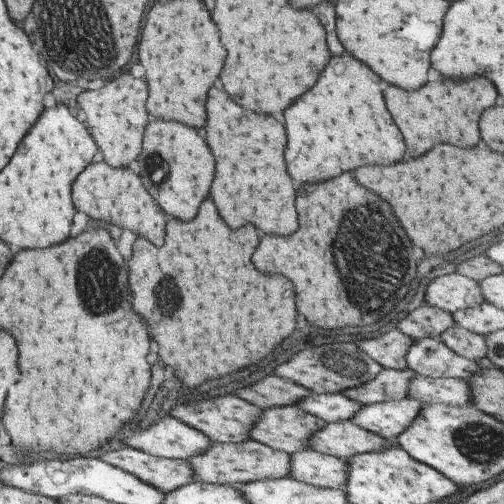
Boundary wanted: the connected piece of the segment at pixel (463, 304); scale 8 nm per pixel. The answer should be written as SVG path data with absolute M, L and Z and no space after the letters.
M458 272L436 278L426 290L425 302L453 313L482 304L485 300L480 283Z

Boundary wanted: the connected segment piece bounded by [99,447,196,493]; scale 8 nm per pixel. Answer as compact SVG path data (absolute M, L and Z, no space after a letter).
M120 448L104 454L99 459L133 474L146 484L151 484L165 493L196 481L193 478L195 472L187 460L165 459L137 448Z

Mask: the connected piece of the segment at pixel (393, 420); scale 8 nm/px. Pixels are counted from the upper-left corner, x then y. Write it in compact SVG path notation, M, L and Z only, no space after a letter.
M406 396L400 400L365 405L350 421L390 441L412 426L423 406Z

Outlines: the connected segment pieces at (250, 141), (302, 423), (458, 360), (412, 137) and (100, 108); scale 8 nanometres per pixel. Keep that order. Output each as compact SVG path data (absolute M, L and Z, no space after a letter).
M216 88L208 92L206 112L206 144L216 160L216 176L210 196L214 198L222 220L232 230L252 224L264 234L294 234L298 230L294 208L296 194L284 162L284 126L270 116L260 116L240 108L226 92Z
M298 405L272 407L262 412L261 420L249 435L255 441L289 455L308 449L311 438L327 425L325 420Z
M440 338L416 340L405 357L408 368L425 377L470 381L481 370L478 360L473 361L456 354Z
M486 78L464 80L464 82L434 80L416 92L404 92L396 86L386 86L384 98L396 126L400 128L406 140L408 154L412 158L418 158L428 150L432 150L436 144L444 144L444 142L460 148L476 146L480 142L478 118L486 108L496 104L498 92L494 84Z
M124 74L118 80L112 80L110 84L94 92L80 94L78 106L84 110L88 130L94 136L100 152L104 154L104 162L108 162L110 166L124 168L126 164L134 162L142 152L142 136L148 124L146 100L148 100L146 82L134 78L132 74Z

